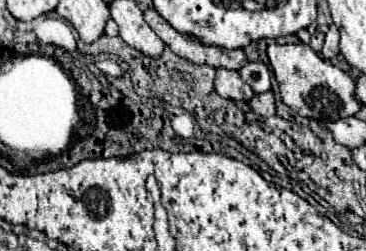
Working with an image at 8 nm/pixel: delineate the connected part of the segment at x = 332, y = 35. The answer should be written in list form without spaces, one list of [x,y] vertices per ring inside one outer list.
[[[332,25],[330,31],[326,33],[326,41],[324,41],[324,47],[320,51],[324,59],[334,59],[338,55],[338,39],[340,39],[338,29],[336,29],[336,25]]]

